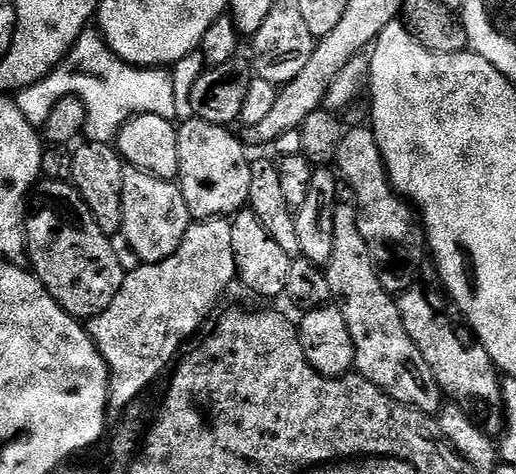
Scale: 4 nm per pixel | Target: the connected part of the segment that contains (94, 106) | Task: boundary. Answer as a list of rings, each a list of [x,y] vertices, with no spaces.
[[[88,27],[78,36],[78,41],[70,48],[70,53],[50,74],[31,89],[23,89],[16,100],[24,119],[35,127],[45,126],[52,107],[65,97],[79,97],[86,108],[86,141],[105,145],[117,142],[118,132],[128,121],[140,115],[160,115],[177,118],[178,89],[162,67],[140,69],[129,65],[106,45],[97,28]]]

